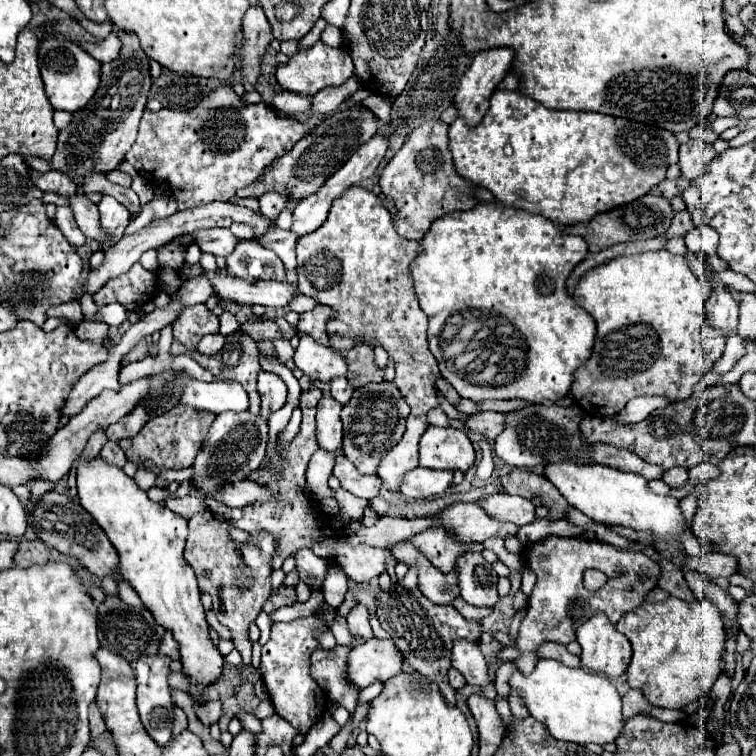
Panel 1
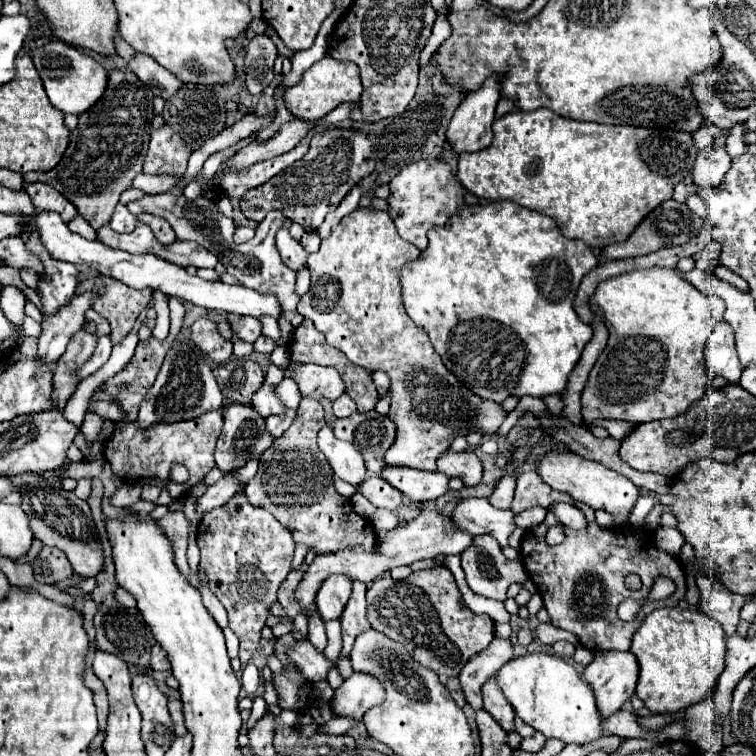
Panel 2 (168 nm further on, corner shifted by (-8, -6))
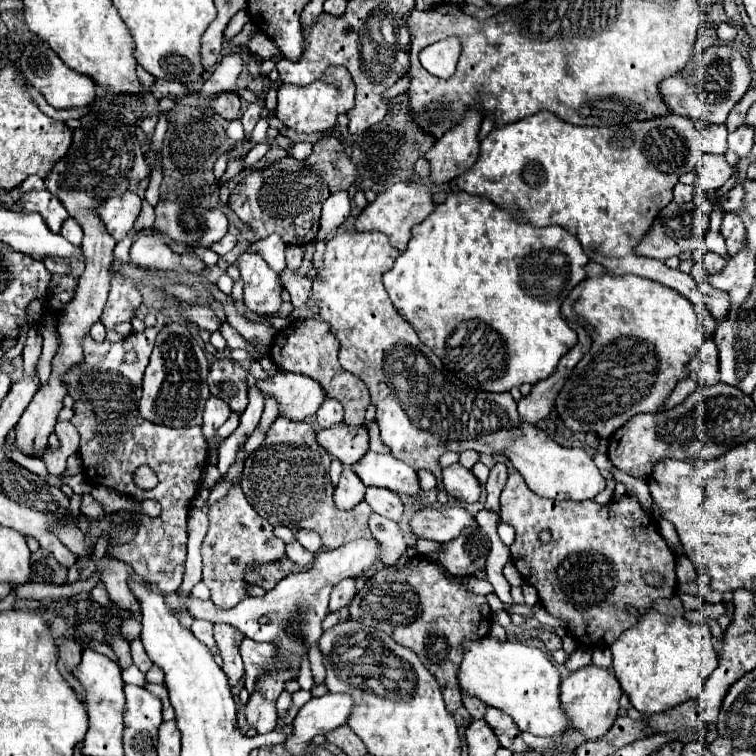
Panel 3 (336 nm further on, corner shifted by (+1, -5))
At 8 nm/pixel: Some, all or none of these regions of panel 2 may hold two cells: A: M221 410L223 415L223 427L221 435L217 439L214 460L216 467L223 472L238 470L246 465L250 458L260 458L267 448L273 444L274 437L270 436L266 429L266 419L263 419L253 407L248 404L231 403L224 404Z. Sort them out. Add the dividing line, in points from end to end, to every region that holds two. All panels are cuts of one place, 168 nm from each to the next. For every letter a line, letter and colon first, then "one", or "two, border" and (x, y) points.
A: one

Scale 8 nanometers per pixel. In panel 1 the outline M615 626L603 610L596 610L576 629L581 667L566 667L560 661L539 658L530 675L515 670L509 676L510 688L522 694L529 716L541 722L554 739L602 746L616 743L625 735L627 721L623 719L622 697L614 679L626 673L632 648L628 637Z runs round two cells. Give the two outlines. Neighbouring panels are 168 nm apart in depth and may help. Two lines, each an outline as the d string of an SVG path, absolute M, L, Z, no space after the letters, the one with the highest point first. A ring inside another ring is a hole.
M596 610L576 629L582 666L612 679L626 673L632 656L631 642L615 626L603 610Z
M539 658L530 675L515 670L509 676L509 685L522 694L529 716L541 722L558 741L602 746L616 743L625 735L627 721L623 719L622 697L608 675L586 670L584 666L571 668L560 661Z

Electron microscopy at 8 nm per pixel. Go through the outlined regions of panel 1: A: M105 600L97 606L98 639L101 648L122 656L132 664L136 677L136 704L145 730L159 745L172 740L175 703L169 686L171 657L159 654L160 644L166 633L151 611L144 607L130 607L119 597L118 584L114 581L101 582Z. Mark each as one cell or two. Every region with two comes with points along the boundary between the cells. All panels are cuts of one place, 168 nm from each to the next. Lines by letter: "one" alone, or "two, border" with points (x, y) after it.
A: two, border (158, 654), (143, 655), (131, 663)

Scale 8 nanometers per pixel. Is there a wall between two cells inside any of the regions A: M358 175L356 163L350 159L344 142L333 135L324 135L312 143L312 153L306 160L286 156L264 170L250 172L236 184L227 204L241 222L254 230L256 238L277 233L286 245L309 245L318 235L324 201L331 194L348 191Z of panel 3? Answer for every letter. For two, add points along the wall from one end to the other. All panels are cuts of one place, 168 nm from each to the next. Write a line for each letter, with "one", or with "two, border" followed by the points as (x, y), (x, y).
A: one

